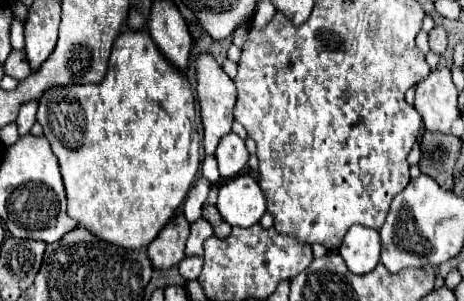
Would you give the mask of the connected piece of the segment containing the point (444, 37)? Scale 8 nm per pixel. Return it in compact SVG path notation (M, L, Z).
M434 26L430 30L430 50L442 54L446 50L446 44L448 44L448 32L444 26Z

